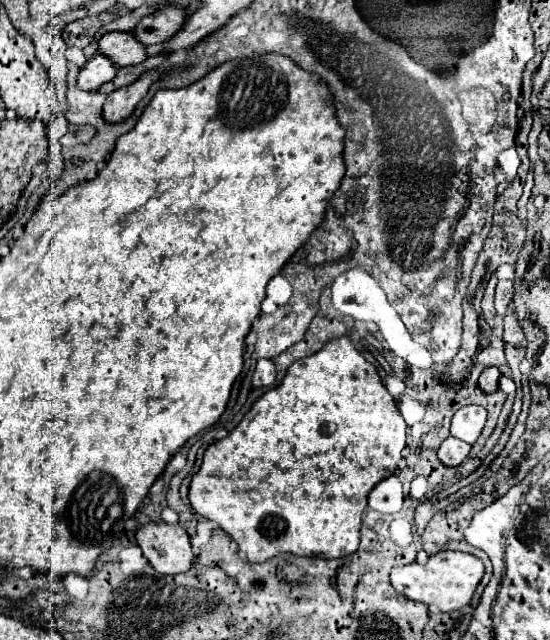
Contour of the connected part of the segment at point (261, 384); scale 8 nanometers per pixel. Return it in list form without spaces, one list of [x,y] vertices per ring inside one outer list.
[[[258,360],[256,370],[252,374],[252,384],[256,388],[270,388],[276,380],[276,366],[270,360]]]

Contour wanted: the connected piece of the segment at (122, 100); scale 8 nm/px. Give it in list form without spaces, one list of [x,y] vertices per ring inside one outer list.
[[[156,70],[152,72],[146,72],[142,74],[136,82],[124,86],[124,88],[118,88],[114,90],[106,102],[104,102],[104,108],[102,108],[102,118],[108,122],[108,124],[118,124],[122,122],[124,118],[128,118],[136,104],[146,96],[148,88],[152,82],[156,82],[160,78],[160,74]]]

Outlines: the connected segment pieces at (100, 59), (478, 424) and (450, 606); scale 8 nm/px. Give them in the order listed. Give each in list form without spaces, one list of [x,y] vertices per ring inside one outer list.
[[[94,54],[78,72],[78,88],[98,90],[102,84],[110,82],[116,76],[116,70],[118,68],[114,68],[114,64],[106,56]]]
[[[464,406],[452,416],[452,426],[450,434],[454,438],[460,438],[468,444],[474,444],[484,428],[486,422],[486,408],[482,406]]]
[[[442,550],[434,556],[428,558],[426,564],[406,564],[400,568],[394,568],[390,572],[390,582],[392,586],[406,598],[414,602],[422,602],[426,606],[436,606],[442,612],[452,612],[460,610],[470,604],[472,594],[478,586],[478,582],[484,576],[484,564],[472,554],[456,552],[456,550]]]

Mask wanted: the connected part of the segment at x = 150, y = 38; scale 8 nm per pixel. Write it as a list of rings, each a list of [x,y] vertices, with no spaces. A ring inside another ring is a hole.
[[[166,6],[156,10],[150,16],[144,16],[136,28],[132,30],[134,38],[138,38],[144,46],[154,46],[162,44],[168,38],[172,38],[184,24],[186,12],[176,6]]]

